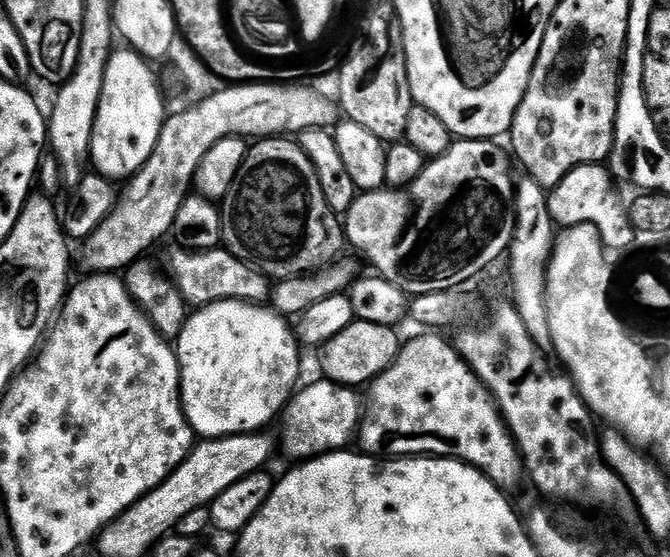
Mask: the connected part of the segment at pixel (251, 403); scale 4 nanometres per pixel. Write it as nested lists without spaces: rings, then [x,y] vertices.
[[[223,300],[213,304],[197,307],[189,315],[179,336],[175,337],[176,361],[180,367],[180,401],[184,403],[184,416],[188,420],[193,433],[200,438],[215,438],[218,436],[240,436],[243,432],[259,433],[272,419],[281,415],[282,409],[287,405],[294,389],[297,387],[296,379],[300,376],[300,351],[302,345],[296,338],[293,325],[285,317],[271,307],[260,302],[247,300]]]

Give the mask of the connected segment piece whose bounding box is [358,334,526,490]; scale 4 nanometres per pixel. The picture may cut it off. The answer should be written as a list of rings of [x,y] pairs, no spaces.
[[[440,334],[428,335],[432,336],[416,336],[409,344],[407,341],[396,360],[367,389],[368,400],[366,396],[358,429],[359,447],[377,458],[446,456],[449,460],[460,460],[484,473],[501,490],[525,483],[526,469],[520,458],[520,450],[492,399],[492,393],[453,345],[451,348]]]

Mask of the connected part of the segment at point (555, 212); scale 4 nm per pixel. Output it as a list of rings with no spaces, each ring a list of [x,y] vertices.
[[[603,163],[583,164],[570,170],[570,174],[566,174],[558,186],[551,188],[547,199],[554,225],[566,229],[579,224],[592,224],[604,234],[627,230],[628,212],[624,209],[624,200],[616,193],[616,184],[604,167]]]

